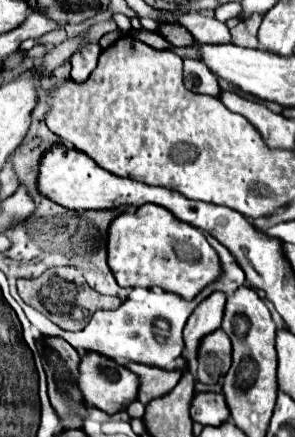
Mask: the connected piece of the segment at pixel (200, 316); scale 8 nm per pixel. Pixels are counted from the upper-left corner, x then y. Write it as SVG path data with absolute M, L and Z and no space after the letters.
M212 292L192 312L192 316L184 328L184 342L186 342L184 358L188 362L192 362L196 358L200 338L214 332L220 326L222 314L224 314L224 304L226 304L226 294L224 292Z

